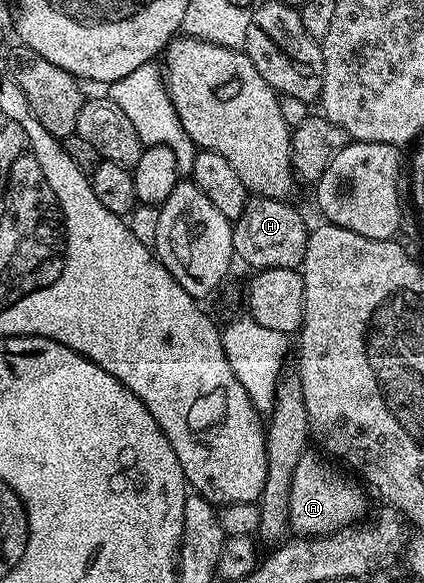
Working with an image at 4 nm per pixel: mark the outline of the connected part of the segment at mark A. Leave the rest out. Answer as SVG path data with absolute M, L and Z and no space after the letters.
M313 451L305 452L303 459L299 459L299 464L295 467L295 479L291 479L289 527L297 535L321 537L325 533L334 533L349 525L358 524L364 518L361 516L365 513L366 490L360 484L357 486L352 481L352 476L344 477L336 469L336 464L321 457L316 457Z

